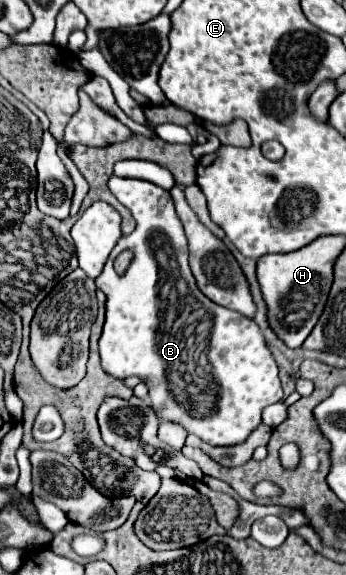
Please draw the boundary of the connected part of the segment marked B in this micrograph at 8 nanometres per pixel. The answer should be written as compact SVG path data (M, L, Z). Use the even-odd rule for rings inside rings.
M116 175L110 177L108 187L114 197L130 209L136 219L136 229L130 235L120 237L104 271L96 277L96 287L106 295L106 323L100 337L104 371L118 379L138 375L148 387L154 413L160 421L176 423L210 445L228 447L244 443L262 423L262 409L282 401L278 365L272 359L258 325L240 313L212 303L200 293L188 267L186 235L166 189L142 179L122 179ZM126 249L134 253L134 259L126 273L118 275L112 263Z

